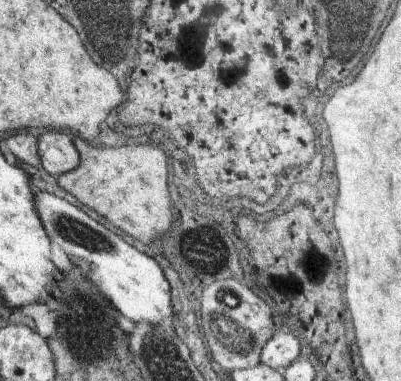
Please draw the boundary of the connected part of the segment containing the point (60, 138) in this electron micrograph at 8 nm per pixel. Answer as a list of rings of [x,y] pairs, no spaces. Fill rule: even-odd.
[[[48,130],[38,137],[37,146],[41,166],[52,176],[59,177],[80,164],[79,152],[67,132]]]

